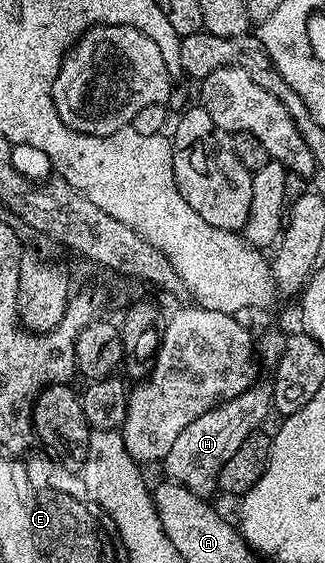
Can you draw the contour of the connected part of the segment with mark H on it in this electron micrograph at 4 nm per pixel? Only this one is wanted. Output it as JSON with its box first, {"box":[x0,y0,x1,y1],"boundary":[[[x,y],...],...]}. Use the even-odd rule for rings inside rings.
{"box":[163,384,271,495],"boundary":[[[254,384],[230,401],[222,401],[211,411],[199,415],[195,423],[187,423],[187,427],[183,427],[179,439],[171,443],[171,451],[167,451],[163,459],[163,466],[165,465],[166,471],[169,472],[166,474],[172,480],[181,482],[198,495],[209,495],[209,492],[217,489],[217,476],[223,463],[227,463],[227,459],[231,459],[231,455],[239,451],[239,446],[243,439],[247,439],[247,435],[262,428],[261,420],[271,413],[270,386],[261,384]]]}

